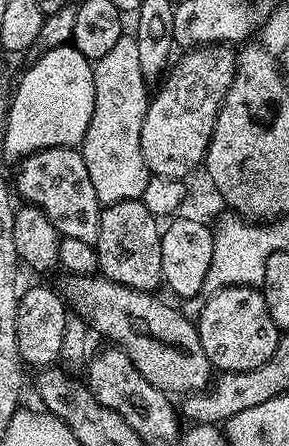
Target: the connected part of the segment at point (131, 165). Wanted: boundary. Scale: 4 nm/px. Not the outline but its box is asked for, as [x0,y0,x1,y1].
[79,34,151,205]

